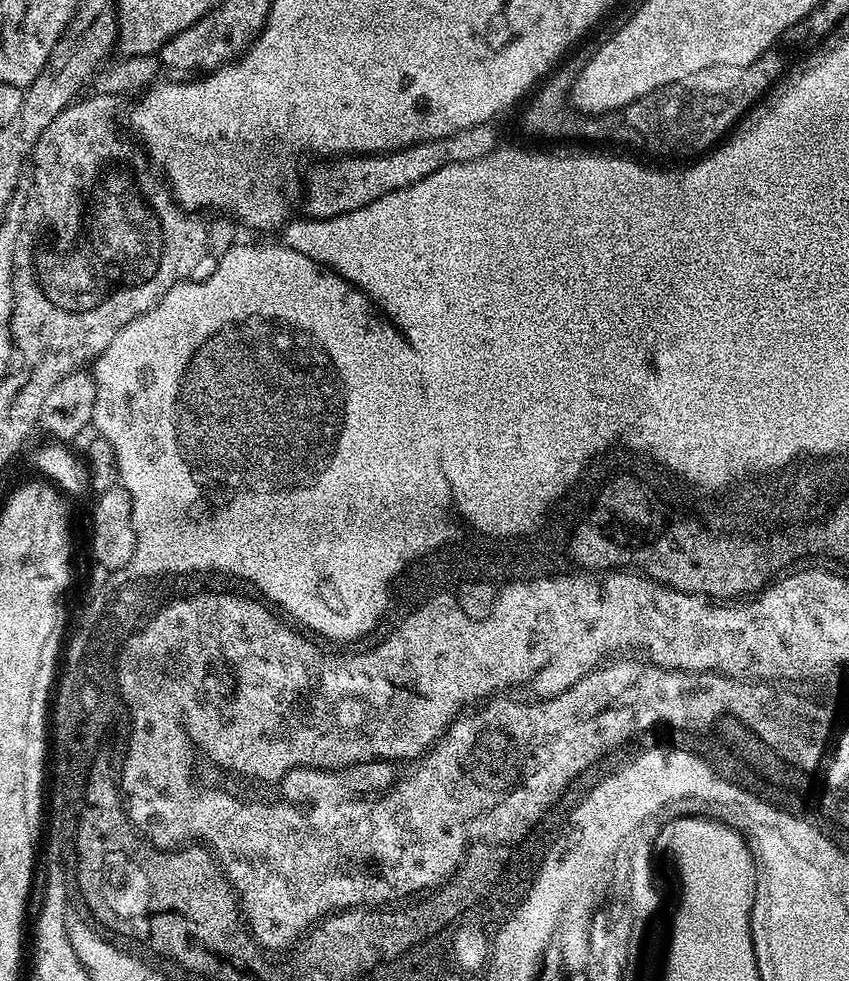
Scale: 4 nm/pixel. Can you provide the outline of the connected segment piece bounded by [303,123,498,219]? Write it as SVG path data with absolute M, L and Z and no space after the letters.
M491 123L470 126L466 130L458 130L453 136L423 140L421 144L412 144L394 152L344 154L339 158L321 159L304 180L303 211L314 219L332 219L358 210L400 187L410 186L451 163L474 162L474 158L496 151L498 141L492 127Z

